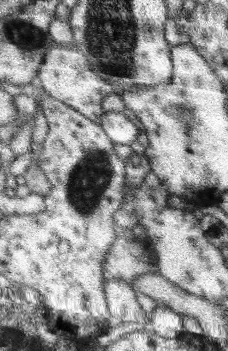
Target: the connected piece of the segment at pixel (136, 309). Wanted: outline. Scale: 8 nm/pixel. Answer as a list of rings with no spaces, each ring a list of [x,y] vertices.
[[[123,279],[108,280],[106,291],[110,311],[113,312],[116,321],[145,322],[147,314],[139,304],[137,290],[134,285]]]

